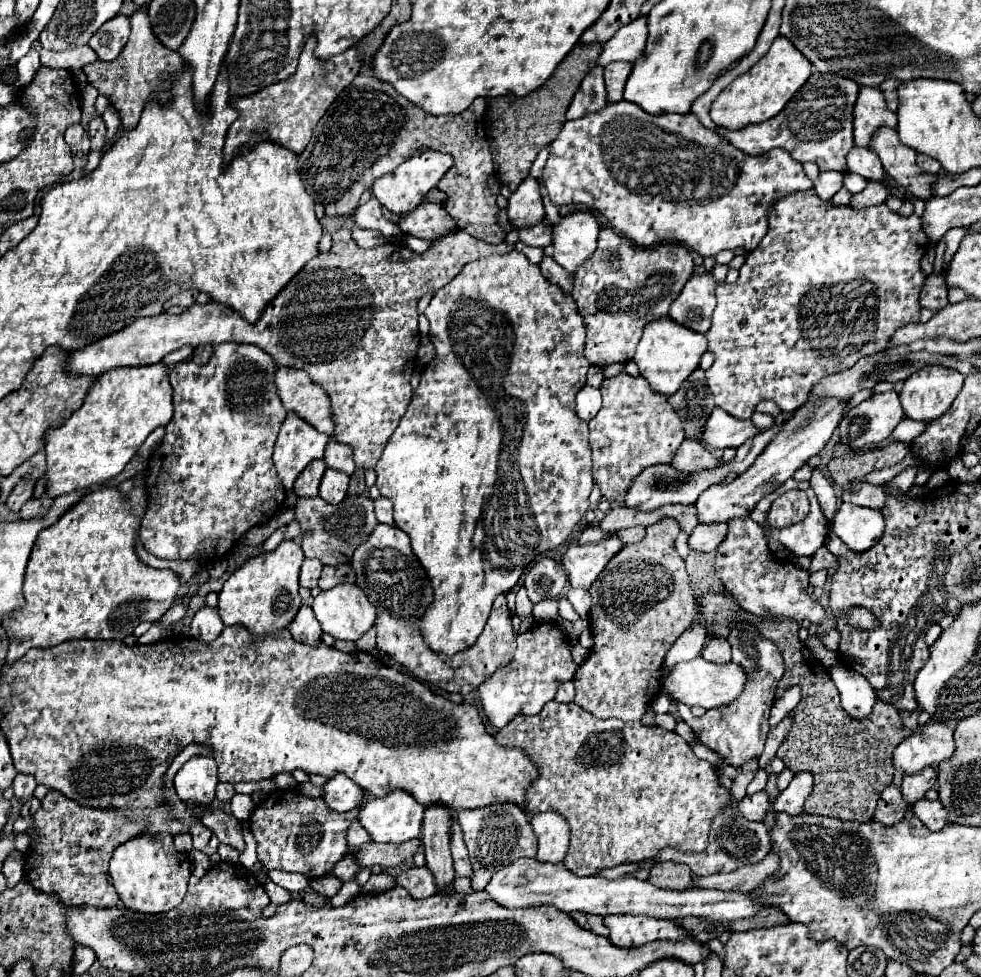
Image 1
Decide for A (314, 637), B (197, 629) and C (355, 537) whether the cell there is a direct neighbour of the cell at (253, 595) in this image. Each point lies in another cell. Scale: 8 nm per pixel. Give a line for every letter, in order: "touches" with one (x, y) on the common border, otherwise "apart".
A: touches (294, 617)
B: touches (220, 618)
C: touches (301, 548)

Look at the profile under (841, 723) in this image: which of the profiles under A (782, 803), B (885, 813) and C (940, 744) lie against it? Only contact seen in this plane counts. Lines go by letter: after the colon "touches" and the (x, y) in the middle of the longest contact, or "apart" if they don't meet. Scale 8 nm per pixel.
A: touches (812, 788)
B: touches (878, 800)
C: touches (894, 750)

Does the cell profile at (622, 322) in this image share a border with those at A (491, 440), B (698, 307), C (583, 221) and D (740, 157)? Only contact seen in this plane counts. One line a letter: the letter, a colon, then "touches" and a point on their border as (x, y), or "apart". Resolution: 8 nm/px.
A: touches (584, 329)
B: touches (678, 295)
C: touches (590, 254)
D: touches (633, 241)

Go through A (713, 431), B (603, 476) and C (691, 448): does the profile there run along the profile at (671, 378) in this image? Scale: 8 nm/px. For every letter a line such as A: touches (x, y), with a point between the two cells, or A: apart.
A: apart
B: touches (651, 387)
C: apart

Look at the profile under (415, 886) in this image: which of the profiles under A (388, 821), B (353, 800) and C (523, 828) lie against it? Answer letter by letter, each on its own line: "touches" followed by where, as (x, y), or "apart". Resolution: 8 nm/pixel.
A: apart
B: apart
C: apart

